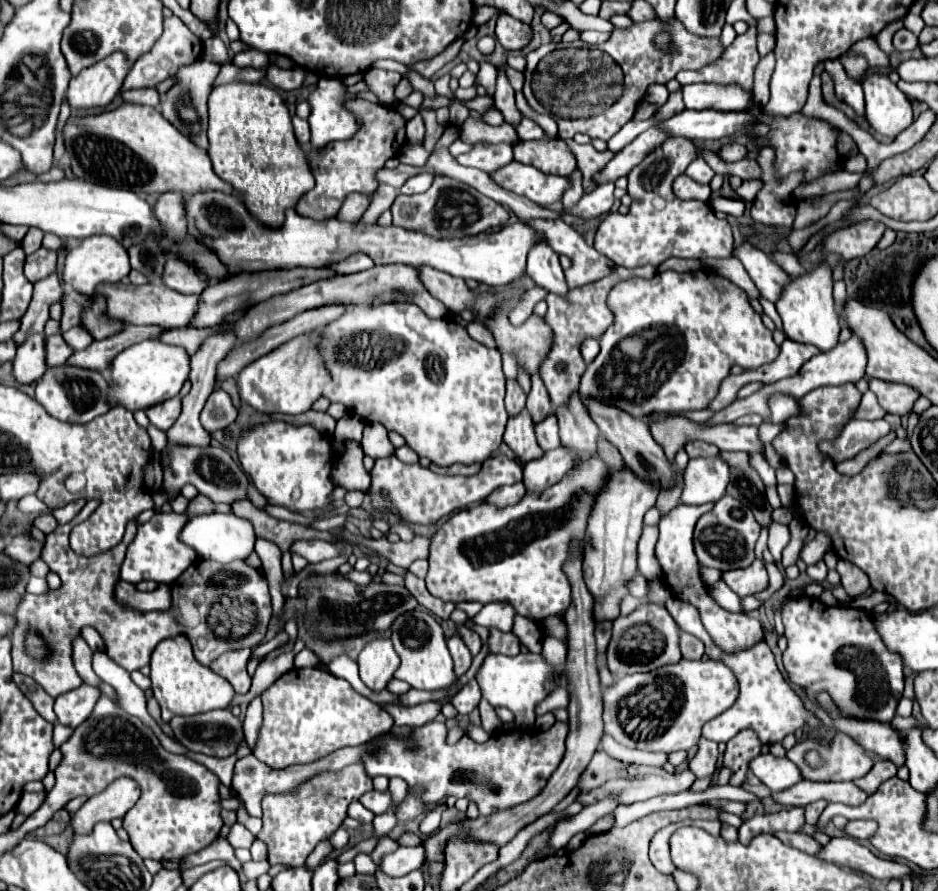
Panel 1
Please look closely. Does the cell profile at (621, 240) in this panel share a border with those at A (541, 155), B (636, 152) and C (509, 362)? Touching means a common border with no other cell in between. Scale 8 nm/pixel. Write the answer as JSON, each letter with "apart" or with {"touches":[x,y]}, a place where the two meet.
{"A":"apart","B":{"touches":[645,157]},"C":"apart"}

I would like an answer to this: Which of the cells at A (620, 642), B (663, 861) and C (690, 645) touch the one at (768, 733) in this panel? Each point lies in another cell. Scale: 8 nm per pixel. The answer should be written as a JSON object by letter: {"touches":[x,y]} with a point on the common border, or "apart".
{"A":{"touches":[672,617]},"B":"apart","C":{"touches":[696,637]}}

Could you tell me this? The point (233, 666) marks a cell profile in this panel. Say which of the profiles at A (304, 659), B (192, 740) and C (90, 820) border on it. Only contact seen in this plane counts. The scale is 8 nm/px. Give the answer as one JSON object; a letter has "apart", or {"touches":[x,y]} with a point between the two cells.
{"A":"apart","B":"apart","C":"apart"}

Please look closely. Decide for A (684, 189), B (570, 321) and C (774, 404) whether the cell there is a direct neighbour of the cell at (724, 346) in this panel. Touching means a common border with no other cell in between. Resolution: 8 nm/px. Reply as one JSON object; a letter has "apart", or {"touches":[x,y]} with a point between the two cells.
{"A":"apart","B":{"touches":[610,292]},"C":"apart"}

